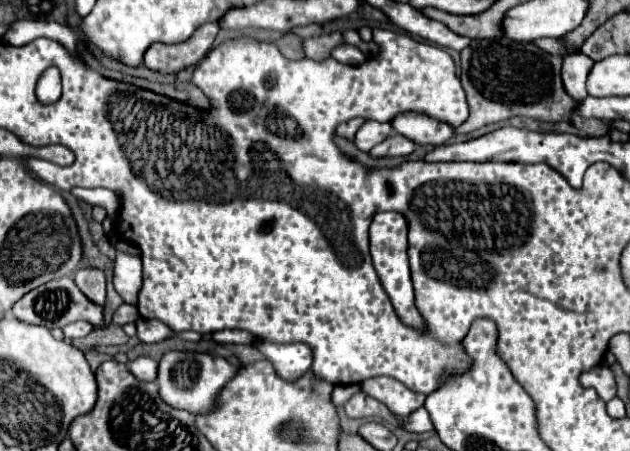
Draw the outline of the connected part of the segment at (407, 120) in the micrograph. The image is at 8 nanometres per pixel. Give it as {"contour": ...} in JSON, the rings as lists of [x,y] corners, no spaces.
{"contour":[[[400,114],[394,118],[392,122],[392,128],[406,136],[408,140],[412,140],[414,144],[432,144],[432,146],[442,146],[452,134],[454,134],[454,128],[444,124],[444,122],[438,122],[430,116],[424,116],[424,114]]]}

